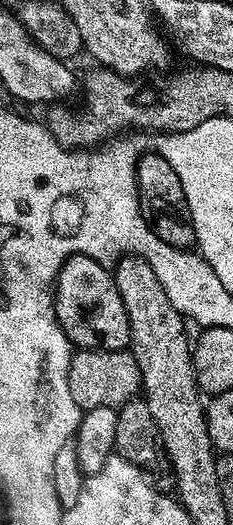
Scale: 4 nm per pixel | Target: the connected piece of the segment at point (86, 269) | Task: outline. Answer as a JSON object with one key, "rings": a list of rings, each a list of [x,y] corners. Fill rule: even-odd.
{"rings":[[[70,256],[63,264],[63,269],[59,272],[59,279],[55,282],[55,315],[59,319],[59,324],[67,333],[67,337],[71,340],[72,345],[78,346],[80,349],[99,349],[101,351],[121,351],[126,349],[131,343],[131,326],[129,324],[129,314],[125,308],[125,302],[121,300],[121,294],[115,285],[114,275],[109,271],[106,263],[94,260],[91,256]]]}

